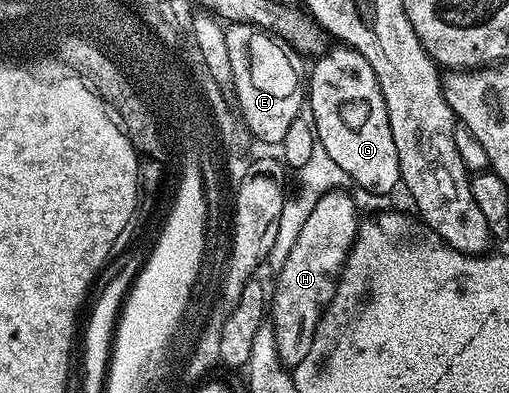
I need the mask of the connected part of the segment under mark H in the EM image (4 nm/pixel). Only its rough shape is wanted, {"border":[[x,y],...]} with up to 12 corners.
{"border":[[327,192],[270,288],[289,370],[313,355],[356,240],[348,194]]}

